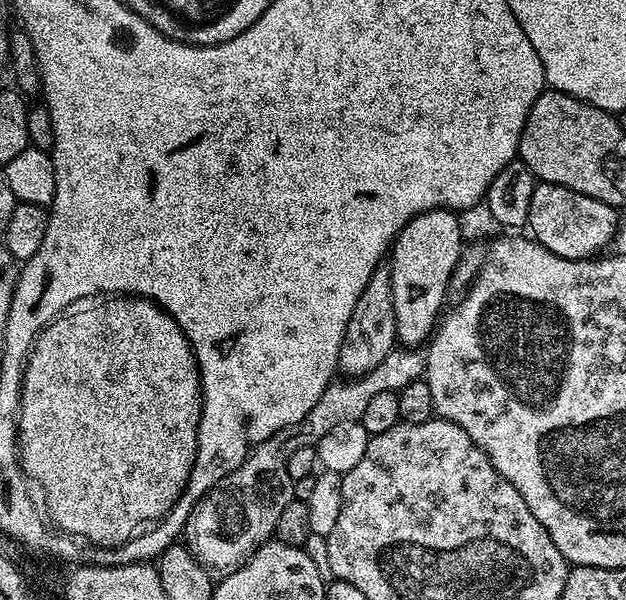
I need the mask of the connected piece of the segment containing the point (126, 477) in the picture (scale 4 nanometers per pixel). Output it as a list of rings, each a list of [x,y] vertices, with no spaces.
[[[127,295],[121,302],[109,302],[108,305],[103,305],[100,300],[92,300],[61,313],[57,322],[51,321],[36,336],[36,341],[28,350],[24,378],[20,384],[20,414],[16,420],[20,468],[24,470],[24,476],[29,482],[36,484],[37,481],[40,484],[40,489],[44,492],[43,504],[51,524],[85,542],[88,540],[96,545],[115,547],[125,545],[145,527],[165,517],[181,493],[188,488],[188,476],[196,462],[201,400],[200,369],[196,366],[192,345],[186,339],[182,327],[178,327],[175,319],[156,302],[135,295]]]

